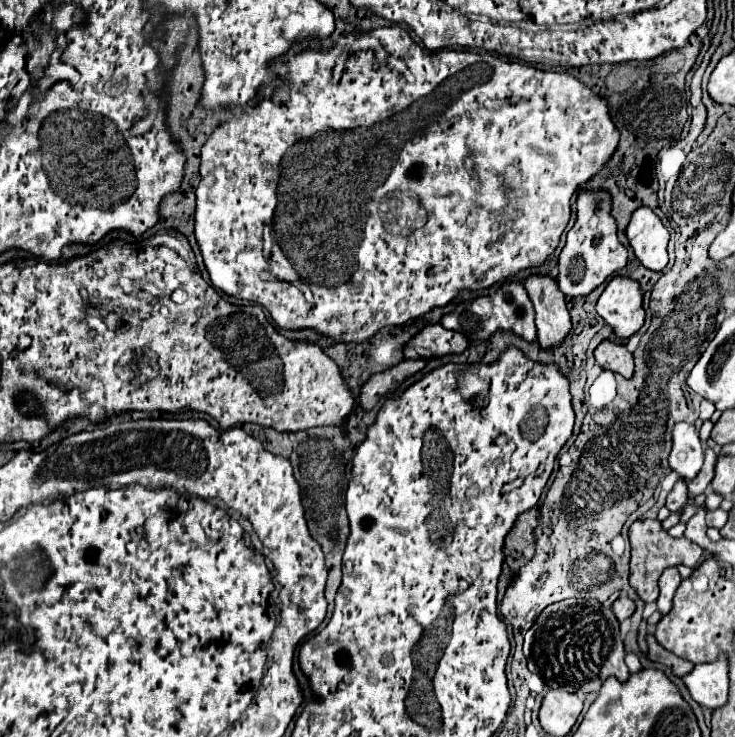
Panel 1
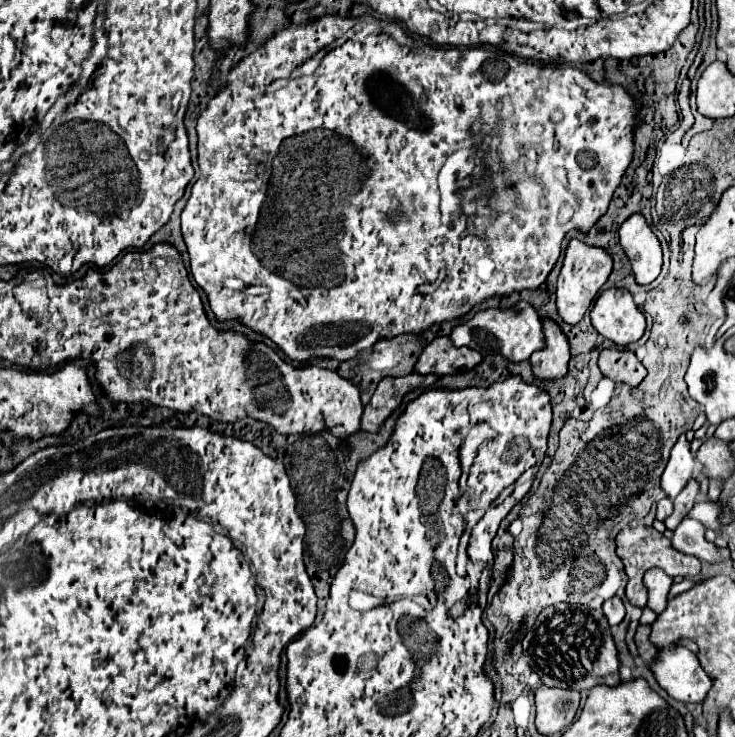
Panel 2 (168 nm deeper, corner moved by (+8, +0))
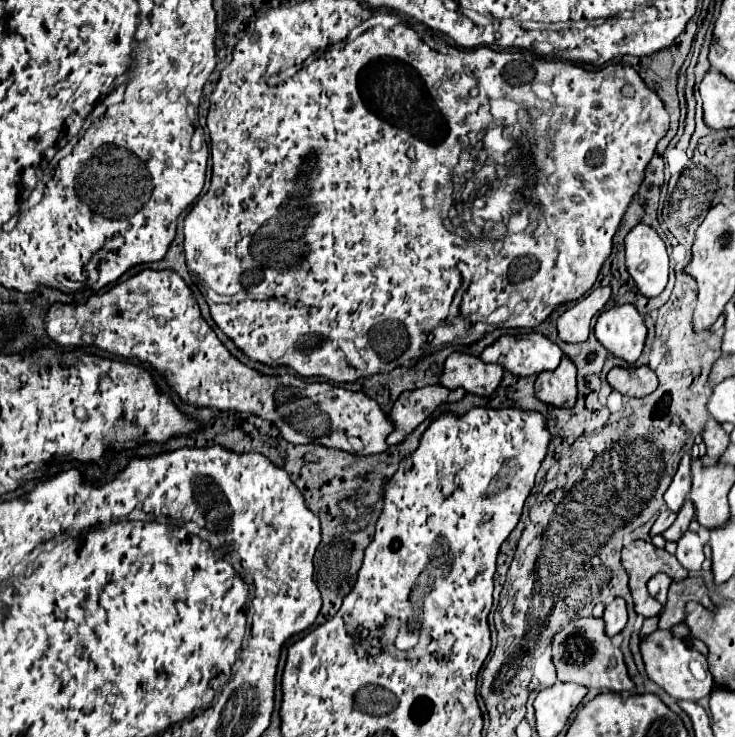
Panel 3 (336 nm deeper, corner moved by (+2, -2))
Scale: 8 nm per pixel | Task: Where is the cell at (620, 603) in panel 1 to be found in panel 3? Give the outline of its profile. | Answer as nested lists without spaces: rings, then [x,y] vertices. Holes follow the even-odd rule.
[[[616,597],[610,605],[606,605],[604,611],[604,621],[606,621],[606,635],[614,637],[626,627],[628,613],[626,613],[626,601],[622,597]]]

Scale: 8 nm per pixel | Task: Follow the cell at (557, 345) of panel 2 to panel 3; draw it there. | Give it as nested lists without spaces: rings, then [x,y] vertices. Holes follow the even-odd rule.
[[[566,355],[556,371],[544,371],[536,377],[536,397],[554,407],[576,403],[576,365]]]

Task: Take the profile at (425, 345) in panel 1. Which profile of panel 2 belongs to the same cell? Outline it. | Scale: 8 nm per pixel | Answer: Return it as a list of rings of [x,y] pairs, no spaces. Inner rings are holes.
[[[448,337],[434,339],[416,363],[416,373],[420,375],[456,375],[462,371],[472,371],[482,363],[482,355],[474,349],[454,347]]]

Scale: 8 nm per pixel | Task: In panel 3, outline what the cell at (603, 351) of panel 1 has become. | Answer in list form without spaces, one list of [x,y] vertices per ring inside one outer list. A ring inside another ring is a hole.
[[[612,367],[608,373],[608,383],[612,389],[630,397],[644,397],[658,387],[656,373],[648,367]]]

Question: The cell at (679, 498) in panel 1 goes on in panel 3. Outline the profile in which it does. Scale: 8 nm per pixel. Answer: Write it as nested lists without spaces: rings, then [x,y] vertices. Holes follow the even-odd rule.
[[[662,511],[660,515],[658,515],[658,519],[656,519],[656,523],[654,523],[654,527],[650,529],[650,535],[658,535],[658,533],[664,533],[672,523],[674,523],[674,519],[676,519],[676,513],[674,511]]]

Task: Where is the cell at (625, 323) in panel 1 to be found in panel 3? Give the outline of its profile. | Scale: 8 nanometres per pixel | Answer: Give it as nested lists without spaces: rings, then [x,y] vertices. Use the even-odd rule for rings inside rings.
[[[624,303],[598,315],[594,335],[612,355],[634,363],[644,349],[648,329],[638,309]]]

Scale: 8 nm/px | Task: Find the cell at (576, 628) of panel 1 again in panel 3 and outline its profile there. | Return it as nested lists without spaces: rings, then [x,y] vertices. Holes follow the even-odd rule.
[[[582,617],[564,623],[552,637],[552,661],[558,681],[564,683],[576,683],[588,689],[610,689],[616,693],[630,691],[634,685],[628,677],[622,651],[610,643],[610,637],[604,631],[604,619]]]

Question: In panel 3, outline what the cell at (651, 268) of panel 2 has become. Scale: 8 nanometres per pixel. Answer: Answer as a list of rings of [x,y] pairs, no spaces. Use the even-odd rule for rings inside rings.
[[[638,223],[626,235],[626,267],[644,297],[656,297],[668,283],[668,253],[660,235]]]

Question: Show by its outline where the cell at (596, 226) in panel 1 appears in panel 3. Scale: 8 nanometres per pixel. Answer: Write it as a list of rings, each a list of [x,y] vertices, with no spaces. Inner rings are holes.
[[[610,285],[592,289],[586,297],[576,301],[566,309],[558,319],[558,337],[568,343],[580,343],[588,339],[592,317],[606,305],[610,299]]]

